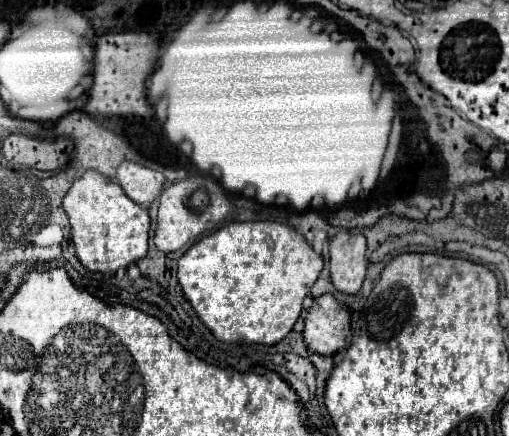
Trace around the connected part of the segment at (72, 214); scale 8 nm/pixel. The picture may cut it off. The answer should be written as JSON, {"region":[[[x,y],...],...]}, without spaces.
{"region":[[[88,169],[80,179],[72,183],[64,195],[62,207],[72,227],[70,239],[76,247],[76,257],[90,271],[118,271],[146,255],[150,231],[148,211],[130,201],[116,181]]]}

